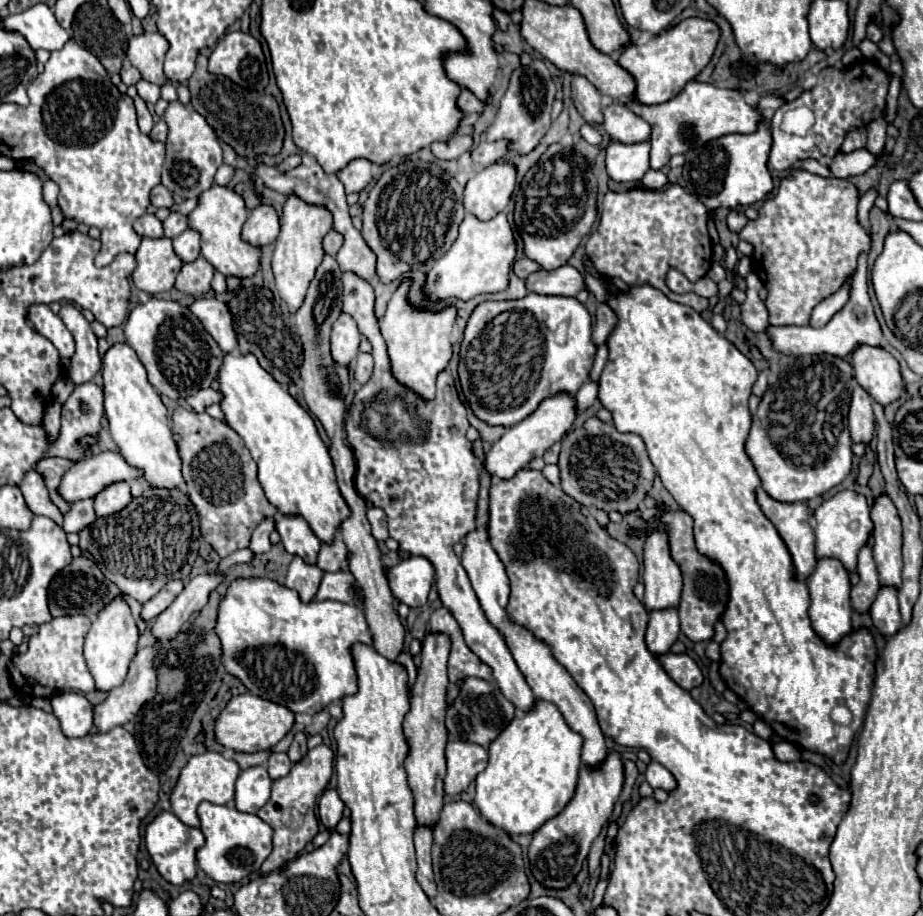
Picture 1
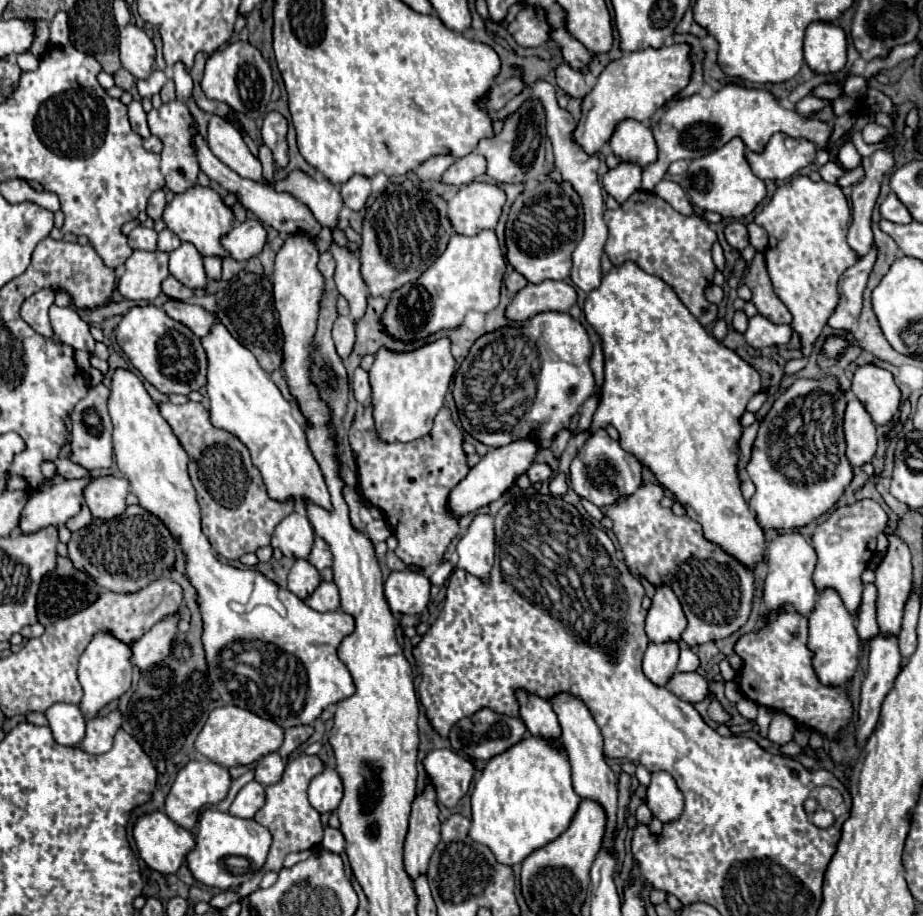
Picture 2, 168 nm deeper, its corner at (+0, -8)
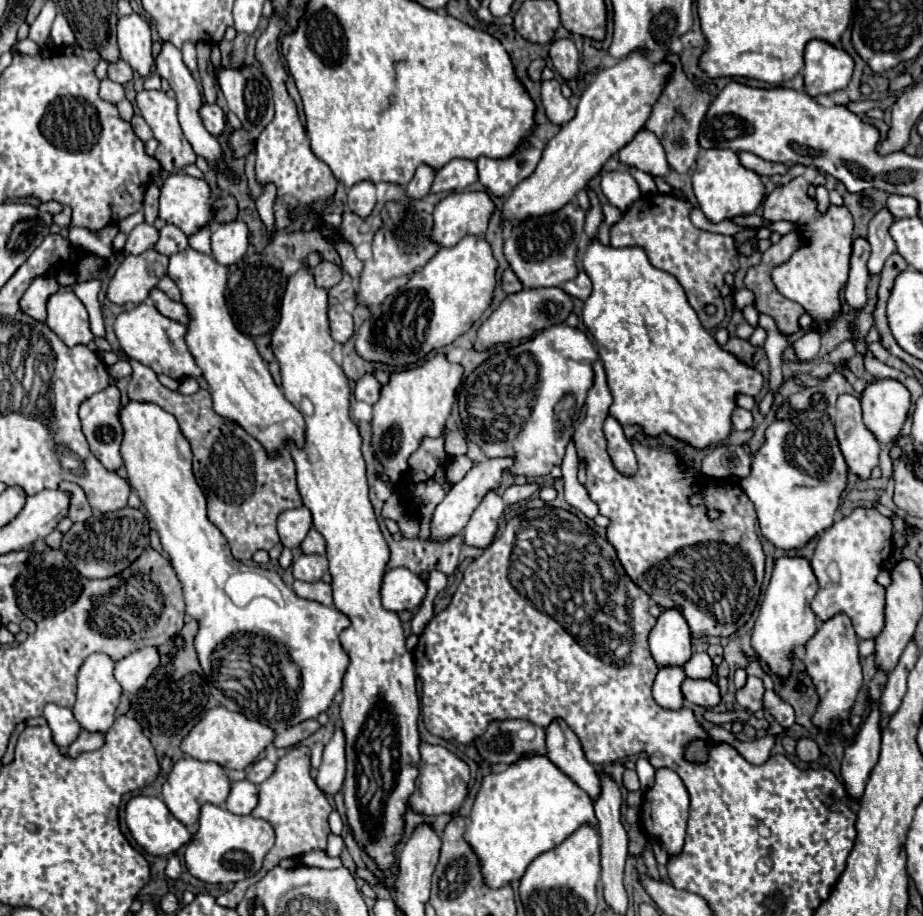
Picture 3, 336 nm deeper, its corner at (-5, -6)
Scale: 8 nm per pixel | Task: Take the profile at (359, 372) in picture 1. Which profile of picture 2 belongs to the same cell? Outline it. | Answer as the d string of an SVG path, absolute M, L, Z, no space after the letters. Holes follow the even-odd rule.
M363 368L355 370L353 376L353 394L359 404L365 404L371 398L371 386L369 386L369 374Z

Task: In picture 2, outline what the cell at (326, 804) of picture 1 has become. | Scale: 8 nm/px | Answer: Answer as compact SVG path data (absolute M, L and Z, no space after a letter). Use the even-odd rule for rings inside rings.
M325 766L321 774L317 774L309 784L309 802L319 812L333 812L343 796L343 784L341 776L335 768Z

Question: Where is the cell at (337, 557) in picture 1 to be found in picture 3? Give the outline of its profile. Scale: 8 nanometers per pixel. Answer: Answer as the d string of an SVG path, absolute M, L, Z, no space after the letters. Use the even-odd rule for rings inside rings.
M312 528L308 532L308 536L304 538L300 548L302 548L304 554L320 554L320 556L324 556L326 554L326 540L324 540L324 536L316 528Z

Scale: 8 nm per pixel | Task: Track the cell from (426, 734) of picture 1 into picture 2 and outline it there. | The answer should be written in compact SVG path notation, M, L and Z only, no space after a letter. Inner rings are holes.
M425 788L421 796L415 798L409 818L409 832L405 838L405 870L411 880L427 874L429 858L441 840L439 808L435 800L435 790Z

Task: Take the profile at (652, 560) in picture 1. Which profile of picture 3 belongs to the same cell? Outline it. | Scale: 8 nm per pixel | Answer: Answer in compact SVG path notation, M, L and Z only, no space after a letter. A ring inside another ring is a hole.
M678 608L662 610L648 636L648 644L658 666L682 666L692 656L688 622Z

